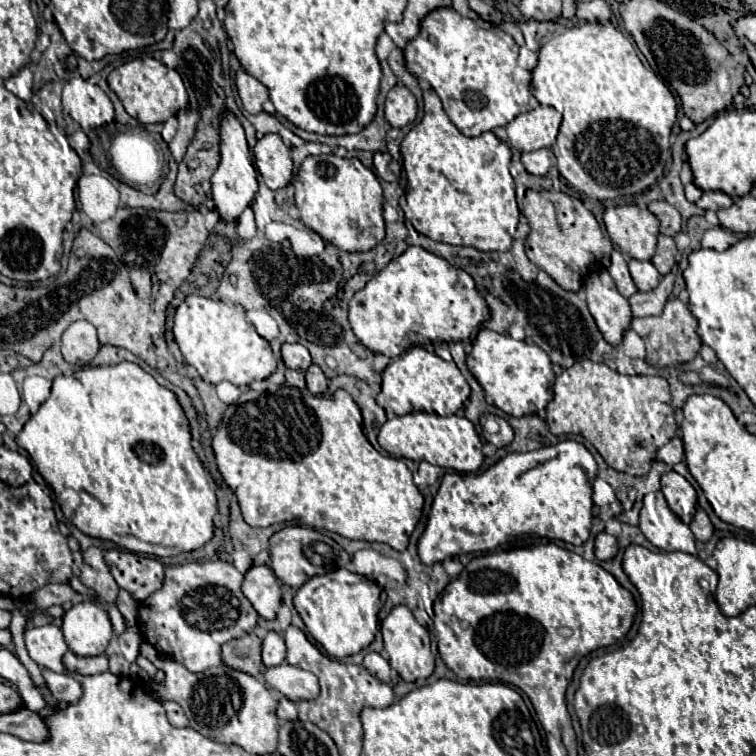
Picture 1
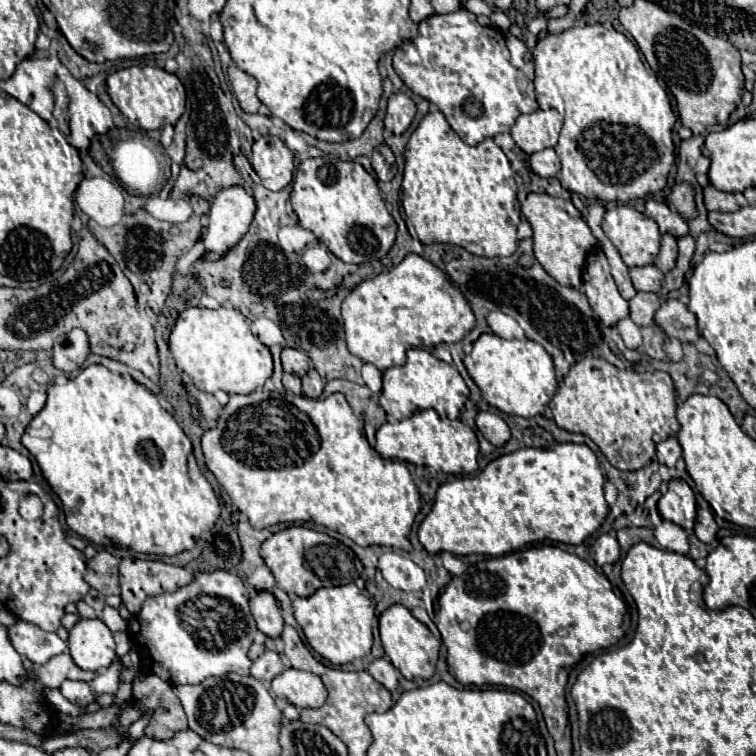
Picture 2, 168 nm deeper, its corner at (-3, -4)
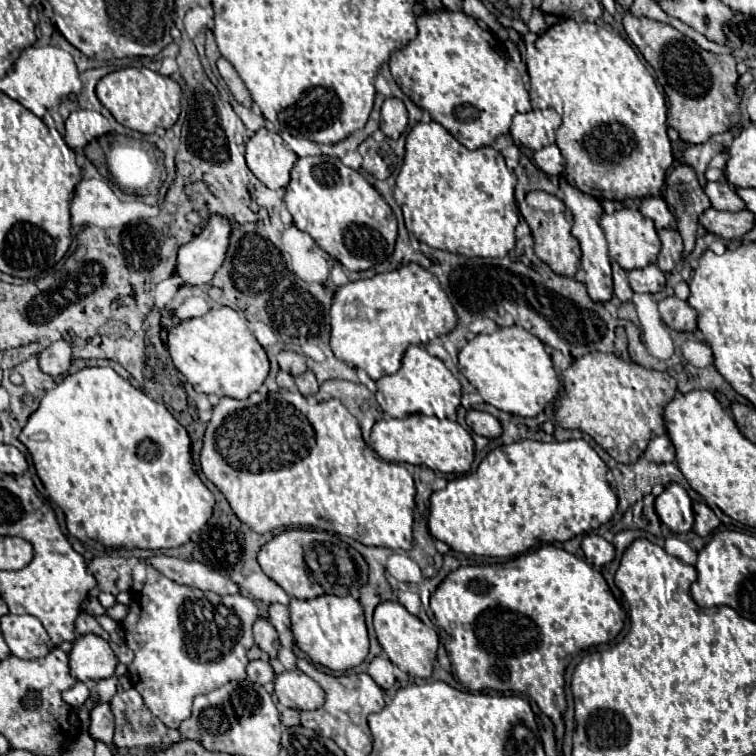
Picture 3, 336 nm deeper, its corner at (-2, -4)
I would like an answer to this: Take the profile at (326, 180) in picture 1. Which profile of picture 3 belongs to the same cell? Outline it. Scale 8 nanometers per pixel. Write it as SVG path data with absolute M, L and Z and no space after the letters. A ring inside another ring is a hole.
M320 155L320 157L304 157L294 163L290 183L286 187L284 203L294 219L294 225L306 231L328 255L336 257L350 271L364 271L382 261L386 261L396 243L396 217L382 195L360 175L356 169L346 167L340 159Z

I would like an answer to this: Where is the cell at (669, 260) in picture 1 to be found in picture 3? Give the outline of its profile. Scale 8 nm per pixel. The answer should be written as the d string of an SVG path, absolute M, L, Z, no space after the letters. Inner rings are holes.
M662 229L658 235L662 241L662 249L658 253L656 265L664 273L670 273L682 259L682 237L678 231L672 231L672 229Z

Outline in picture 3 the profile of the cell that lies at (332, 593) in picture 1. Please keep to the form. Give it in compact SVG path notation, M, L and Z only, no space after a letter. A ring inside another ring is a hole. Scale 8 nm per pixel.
M320 595L308 601L292 599L290 601L292 633L296 645L314 661L332 671L346 671L360 665L368 655L368 631L364 623L364 609L358 599L352 595Z

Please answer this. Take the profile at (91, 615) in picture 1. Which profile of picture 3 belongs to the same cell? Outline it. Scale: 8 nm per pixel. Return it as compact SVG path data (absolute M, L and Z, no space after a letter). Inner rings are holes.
M86 633L74 641L70 651L70 673L78 681L100 681L114 675L116 655L108 641L94 633Z

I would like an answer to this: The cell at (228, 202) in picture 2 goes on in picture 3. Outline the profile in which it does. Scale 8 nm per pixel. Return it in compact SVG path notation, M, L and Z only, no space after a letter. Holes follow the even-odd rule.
M212 215L202 229L188 245L182 245L178 251L176 273L190 285L210 283L214 273L222 267L226 251L230 245L232 223L226 215Z

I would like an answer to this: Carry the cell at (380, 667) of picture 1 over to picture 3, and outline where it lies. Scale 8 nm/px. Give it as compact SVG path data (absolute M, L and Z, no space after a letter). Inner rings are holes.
M378 655L378 657L374 657L374 661L368 667L368 675L378 683L378 687L388 691L396 681L392 669L394 669L394 665L390 663L390 659L384 655Z

